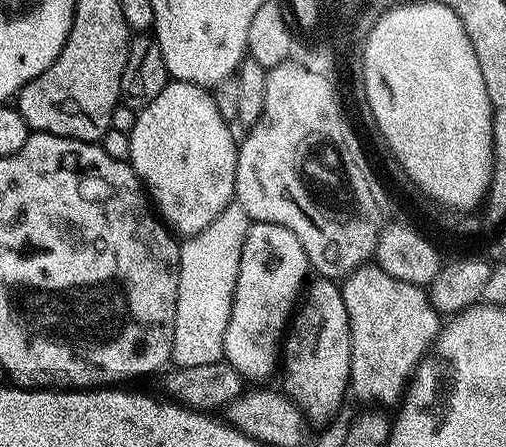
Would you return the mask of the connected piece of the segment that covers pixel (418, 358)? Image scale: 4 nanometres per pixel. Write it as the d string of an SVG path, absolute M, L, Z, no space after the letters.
M366 264L352 270L340 283L350 324L351 394L377 408L396 407L417 366L432 351L443 325L442 315L429 302L429 295L407 280L387 276L383 268Z

